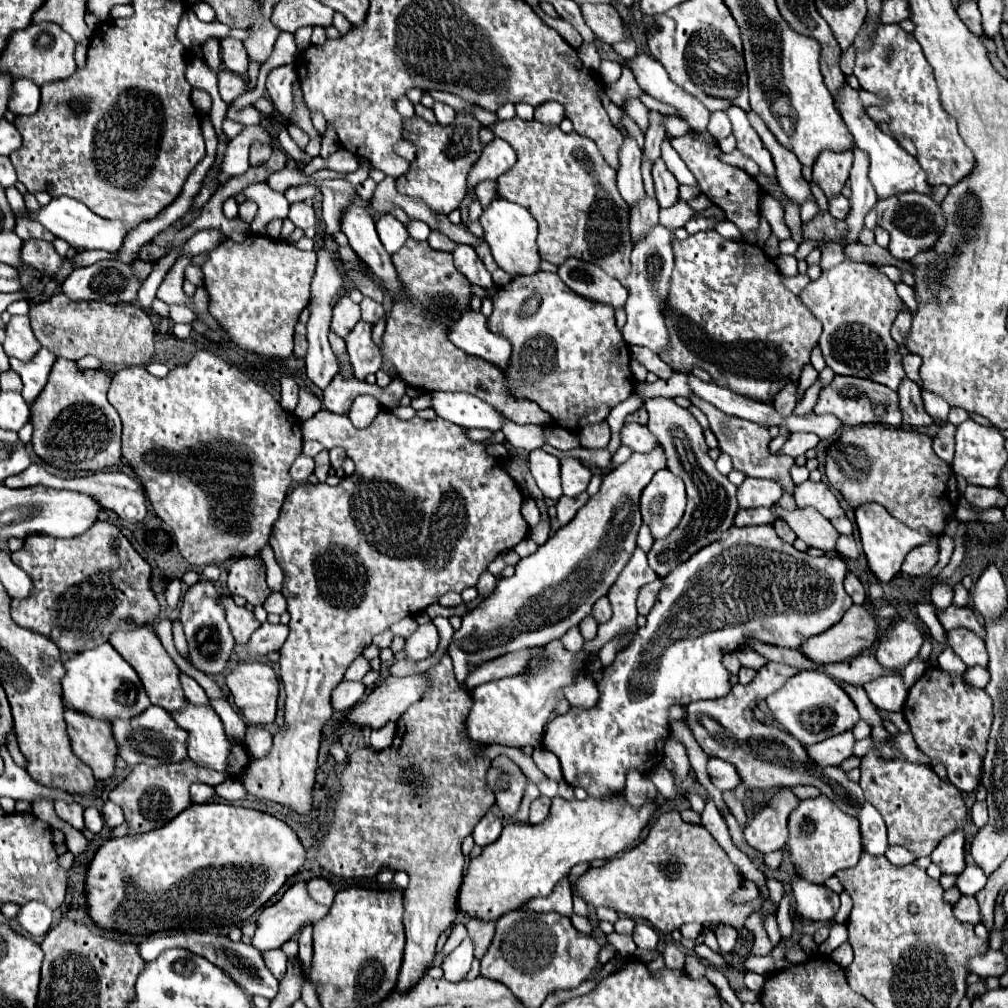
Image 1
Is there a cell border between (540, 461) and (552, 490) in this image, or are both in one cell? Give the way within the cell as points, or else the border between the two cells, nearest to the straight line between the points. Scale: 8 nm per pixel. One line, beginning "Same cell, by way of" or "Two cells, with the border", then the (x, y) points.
Same cell, by way of (552, 489)

